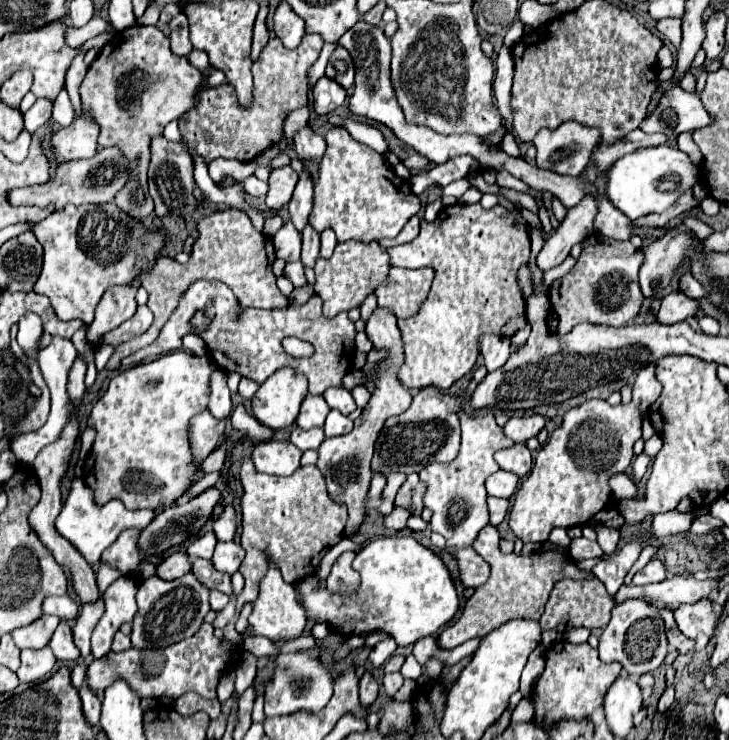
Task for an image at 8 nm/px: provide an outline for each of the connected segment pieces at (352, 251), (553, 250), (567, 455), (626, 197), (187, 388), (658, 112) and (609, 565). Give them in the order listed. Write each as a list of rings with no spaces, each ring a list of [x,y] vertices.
[[[343,242],[337,244],[333,256],[329,260],[317,258],[315,264],[315,294],[323,300],[323,314],[327,318],[333,318],[335,314],[343,310],[351,310],[361,306],[361,302],[383,282],[389,270],[389,258],[385,248],[381,248],[377,242]]]
[[[583,198],[583,202],[567,212],[567,218],[557,226],[551,238],[543,244],[541,252],[537,254],[537,268],[549,270],[561,264],[573,244],[585,238],[585,234],[593,234],[593,218],[595,218],[595,200]]]
[[[653,364],[649,368],[643,368],[637,374],[637,380],[633,386],[633,400],[629,404],[611,406],[605,400],[587,400],[581,406],[571,408],[563,416],[561,426],[549,436],[547,444],[537,452],[531,474],[515,494],[515,504],[509,514],[509,526],[515,532],[515,536],[521,538],[525,544],[527,542],[541,544],[541,542],[547,542],[549,532],[555,526],[561,526],[561,528],[579,526],[591,520],[599,510],[603,510],[611,500],[609,478],[619,472],[625,472],[627,466],[631,464],[633,444],[635,440],[641,438],[641,422],[647,416],[649,406],[655,402],[655,398],[659,398],[659,394],[661,394],[661,384],[655,380],[655,364]]]
[[[667,144],[653,148],[639,148],[621,156],[609,170],[605,182],[605,196],[615,208],[619,208],[627,218],[637,220],[651,212],[663,212],[669,208],[685,190],[697,182],[697,166],[679,148]]]
[[[173,352],[149,364],[127,368],[111,380],[105,396],[93,406],[89,416],[89,424],[97,428],[97,438],[89,458],[85,460],[89,476],[83,476],[99,506],[107,504],[109,500],[121,500],[127,510],[157,510],[159,506],[175,504],[175,500],[187,492],[191,478],[201,472],[197,464],[191,464],[187,422],[191,416],[207,410],[207,376],[211,376],[213,368],[215,364],[209,356],[197,358],[189,352]]]
[[[673,86],[663,92],[659,104],[645,116],[639,128],[647,134],[661,132],[669,138],[679,136],[687,130],[697,130],[711,124],[711,116],[703,110],[697,94],[687,94],[681,86]]]
[[[643,538],[629,540],[623,548],[615,550],[611,556],[603,556],[603,560],[595,564],[591,572],[607,586],[609,594],[615,594],[621,588],[623,578],[629,572],[631,564],[639,558],[641,550],[643,550]]]

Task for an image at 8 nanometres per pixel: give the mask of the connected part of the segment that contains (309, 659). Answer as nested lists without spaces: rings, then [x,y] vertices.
[[[289,652],[275,656],[275,674],[265,682],[265,718],[285,716],[297,710],[317,714],[333,696],[333,670],[307,652]]]

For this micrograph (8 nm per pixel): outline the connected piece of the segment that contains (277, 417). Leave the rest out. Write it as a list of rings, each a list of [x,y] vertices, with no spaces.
[[[285,366],[273,372],[251,398],[253,416],[271,430],[281,430],[297,420],[299,406],[307,394],[307,378]]]

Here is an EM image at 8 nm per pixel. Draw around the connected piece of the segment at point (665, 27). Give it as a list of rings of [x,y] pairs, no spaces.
[[[667,18],[667,20],[657,22],[657,30],[665,34],[675,48],[679,48],[679,42],[681,42],[681,20],[679,18]]]

